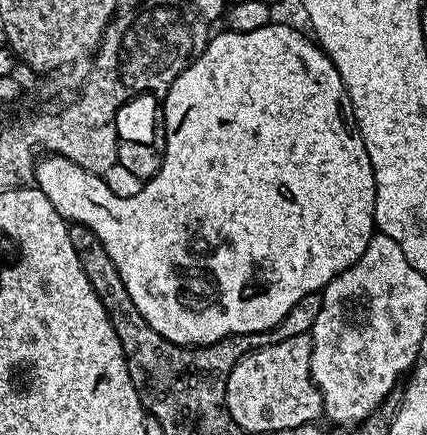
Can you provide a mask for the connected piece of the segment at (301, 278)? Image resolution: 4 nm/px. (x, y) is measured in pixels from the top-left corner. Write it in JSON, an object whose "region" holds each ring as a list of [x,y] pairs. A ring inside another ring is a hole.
{"region":[[[279,21],[253,29],[253,33],[220,31],[220,35],[212,34],[208,38],[204,51],[166,88],[167,96],[161,99],[161,122],[167,133],[165,157],[161,169],[144,182],[137,197],[117,197],[109,189],[106,178],[89,173],[60,155],[47,155],[35,163],[34,186],[49,197],[53,209],[68,224],[80,223],[97,233],[97,241],[105,245],[105,253],[117,265],[117,273],[121,273],[121,281],[125,281],[125,289],[129,289],[129,297],[133,297],[133,305],[137,305],[141,317],[149,321],[158,335],[182,347],[204,347],[230,335],[248,335],[276,327],[301,297],[322,292],[340,273],[352,267],[377,231],[373,165],[355,125],[347,90],[331,58],[318,43]]]}

